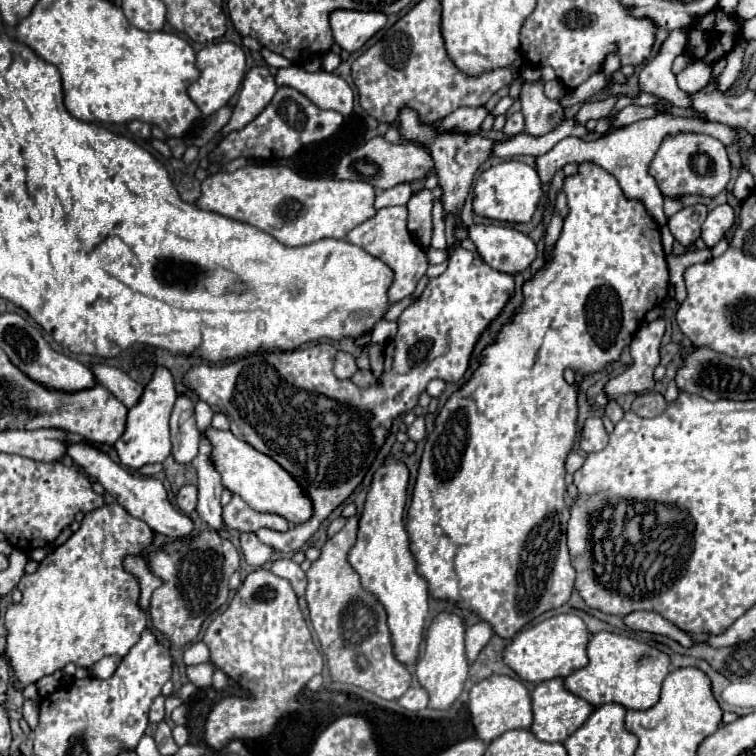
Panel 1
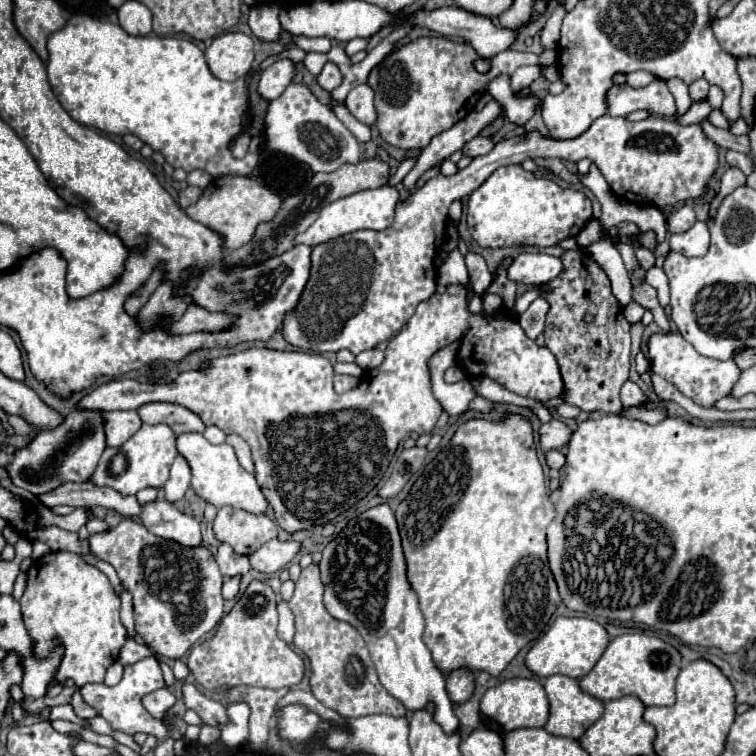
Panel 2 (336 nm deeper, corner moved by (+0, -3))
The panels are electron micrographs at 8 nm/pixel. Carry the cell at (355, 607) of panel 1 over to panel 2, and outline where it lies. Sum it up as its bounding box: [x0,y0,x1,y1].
[289,563,407,719]

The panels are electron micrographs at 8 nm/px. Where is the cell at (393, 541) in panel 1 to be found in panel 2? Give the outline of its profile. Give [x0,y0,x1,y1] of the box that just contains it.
[319,503,459,733]

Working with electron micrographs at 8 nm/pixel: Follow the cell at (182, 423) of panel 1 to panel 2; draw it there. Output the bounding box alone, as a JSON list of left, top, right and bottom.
[165,455,191,503]

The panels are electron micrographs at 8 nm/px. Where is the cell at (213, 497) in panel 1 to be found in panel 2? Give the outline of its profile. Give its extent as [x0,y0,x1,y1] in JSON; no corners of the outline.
[215,543,251,577]

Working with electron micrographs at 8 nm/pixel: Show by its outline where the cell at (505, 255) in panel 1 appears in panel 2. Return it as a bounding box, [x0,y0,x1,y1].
[507,253,563,285]

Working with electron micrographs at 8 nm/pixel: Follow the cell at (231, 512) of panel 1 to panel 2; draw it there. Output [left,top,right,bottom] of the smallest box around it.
[213,507,277,555]

